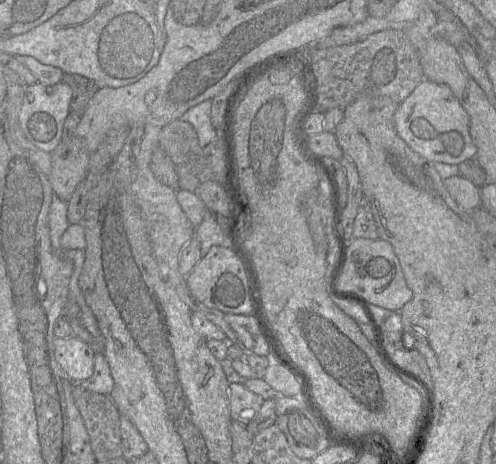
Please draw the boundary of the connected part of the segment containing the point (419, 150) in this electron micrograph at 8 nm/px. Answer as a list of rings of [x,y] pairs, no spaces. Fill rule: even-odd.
[[[423,79],[405,98],[394,113],[397,135],[411,150],[435,163],[458,165],[476,156],[469,132],[469,117],[459,101],[445,84]]]

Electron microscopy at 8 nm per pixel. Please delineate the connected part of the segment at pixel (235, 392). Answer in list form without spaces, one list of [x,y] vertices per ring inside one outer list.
[[[242,383],[229,384],[229,408],[232,420],[248,425],[257,416],[264,399]]]

